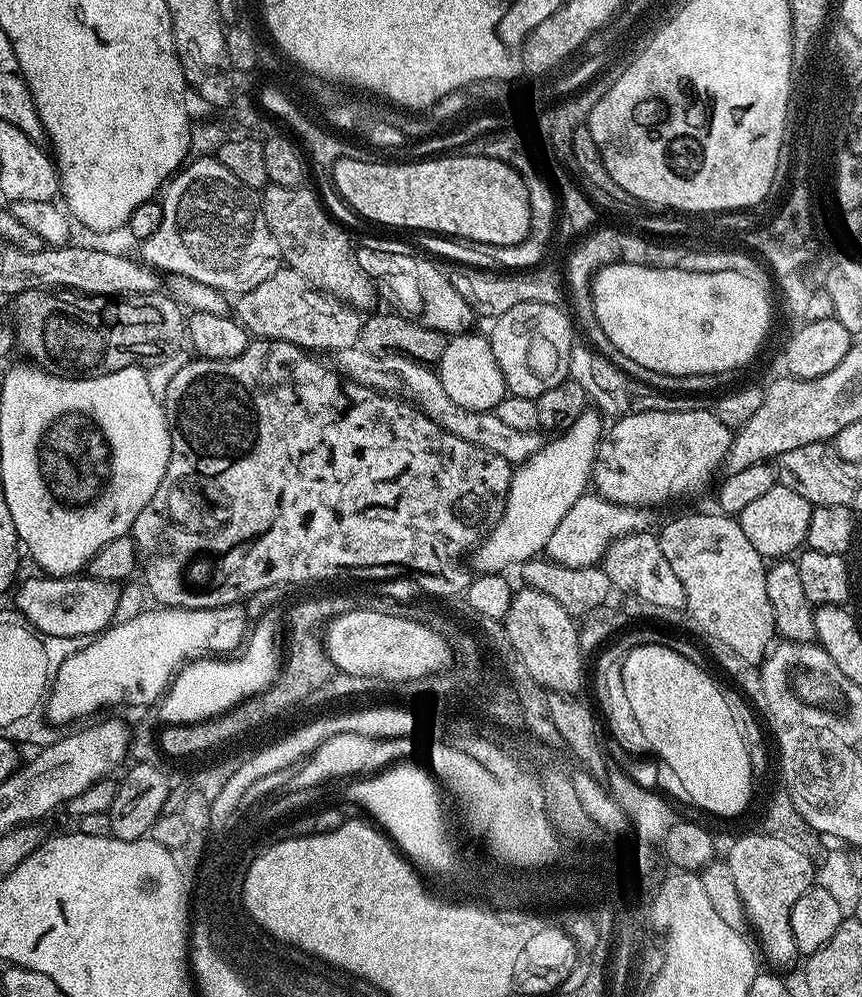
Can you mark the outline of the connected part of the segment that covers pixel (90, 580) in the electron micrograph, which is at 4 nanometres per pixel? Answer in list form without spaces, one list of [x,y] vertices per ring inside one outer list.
[[[87,574],[75,576],[39,577],[41,580],[28,580],[15,589],[14,608],[25,617],[32,627],[44,636],[57,636],[59,639],[75,641],[78,636],[92,638],[109,627],[112,615],[120,604],[120,592],[111,580],[99,580]]]

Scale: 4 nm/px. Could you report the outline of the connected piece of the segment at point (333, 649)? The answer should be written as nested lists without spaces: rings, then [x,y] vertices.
[[[358,609],[332,617],[323,629],[322,647],[333,665],[351,678],[372,675],[375,670],[384,676],[413,675],[420,668],[426,670],[432,664],[439,666],[440,660],[450,660],[447,642],[427,626],[374,610]]]

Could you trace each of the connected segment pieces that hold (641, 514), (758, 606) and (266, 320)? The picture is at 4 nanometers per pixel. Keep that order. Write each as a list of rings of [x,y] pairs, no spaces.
[[[595,494],[579,496],[574,506],[570,506],[570,510],[566,510],[561,516],[561,521],[554,526],[553,533],[543,545],[543,551],[547,559],[562,566],[593,567],[603,557],[612,541],[632,532],[649,531],[648,523],[652,520],[650,513],[648,508],[631,508],[628,504],[615,504]]]
[[[713,512],[670,521],[658,532],[660,549],[682,584],[691,623],[696,623],[705,637],[726,642],[734,653],[759,665],[770,651],[772,636],[777,635],[774,610],[766,598],[766,560],[742,534],[739,519]]]
[[[287,266],[270,274],[266,282],[258,282],[254,290],[241,292],[234,300],[234,316],[253,337],[261,340],[281,340],[313,353],[320,351],[335,354],[344,349],[346,342],[346,316],[353,316],[357,309],[340,300],[325,296],[306,282],[302,274]]]

